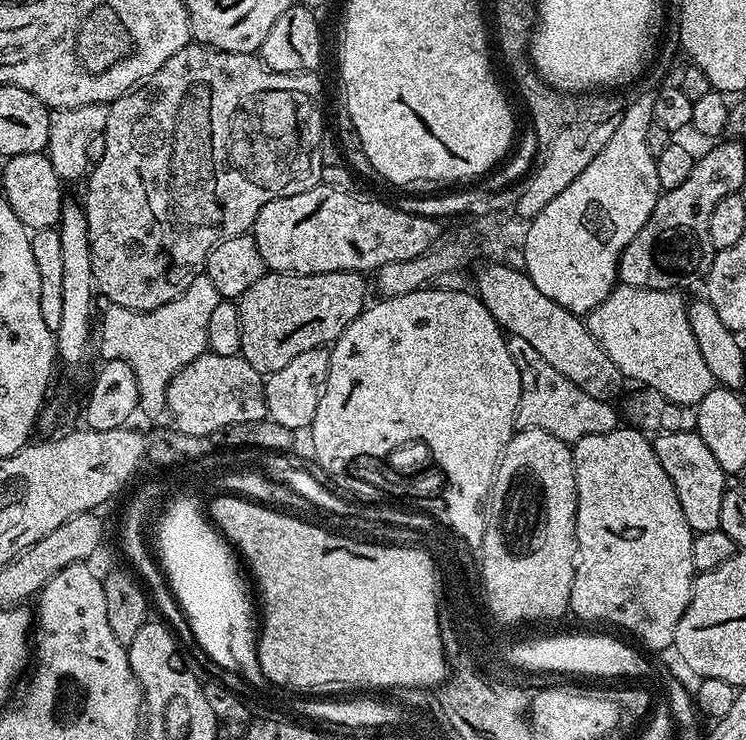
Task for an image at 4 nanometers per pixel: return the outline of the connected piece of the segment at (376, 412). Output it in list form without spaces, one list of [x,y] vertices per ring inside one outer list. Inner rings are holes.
[[[431,286],[420,288],[414,294],[402,294],[401,296],[390,296],[387,298],[377,299],[377,304],[369,303],[363,312],[358,314],[358,318],[354,318],[354,322],[350,322],[350,326],[346,326],[346,330],[339,336],[336,343],[331,345],[330,351],[330,374],[326,378],[326,386],[322,398],[318,402],[318,414],[314,414],[314,422],[310,429],[312,435],[312,452],[316,457],[315,463],[332,464],[332,460],[340,460],[340,456],[356,456],[356,452],[384,452],[384,448],[392,448],[392,444],[400,444],[400,440],[408,440],[408,436],[424,436],[424,440],[428,440],[428,444],[432,444],[432,448],[436,448],[436,456],[440,456],[440,464],[444,464],[444,468],[448,468],[448,480],[452,480],[452,488],[448,488],[448,500],[444,500],[444,512],[440,512],[441,525],[449,528],[453,532],[457,541],[469,544],[470,546],[478,546],[484,543],[484,535],[486,534],[486,526],[488,518],[486,515],[486,505],[489,503],[492,495],[492,484],[496,480],[496,468],[500,464],[500,456],[506,450],[506,446],[512,440],[514,429],[516,428],[516,411],[518,410],[518,402],[520,401],[520,375],[518,374],[518,366],[514,366],[514,358],[510,358],[510,350],[508,349],[508,341],[505,333],[494,322],[494,318],[490,314],[490,310],[486,310],[486,306],[480,301],[480,297],[471,291],[451,292],[450,290],[436,290]]]

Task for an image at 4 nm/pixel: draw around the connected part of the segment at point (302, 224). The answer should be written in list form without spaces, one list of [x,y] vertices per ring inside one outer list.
[[[317,183],[302,194],[290,194],[286,198],[274,198],[258,210],[258,218],[252,223],[250,234],[258,242],[262,262],[270,272],[293,272],[294,274],[326,274],[327,272],[371,273],[386,266],[386,262],[406,262],[406,258],[418,258],[428,252],[441,239],[439,219],[419,216],[402,210],[395,203],[383,204],[380,200],[367,200],[355,196],[355,191],[331,188]]]

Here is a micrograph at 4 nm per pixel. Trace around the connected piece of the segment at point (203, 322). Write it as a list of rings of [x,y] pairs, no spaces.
[[[201,274],[194,278],[194,282],[190,282],[190,286],[186,286],[186,290],[182,290],[182,294],[178,294],[178,298],[174,298],[149,312],[135,312],[129,308],[110,303],[105,303],[101,312],[99,309],[98,330],[100,326],[101,357],[104,360],[121,360],[126,362],[126,366],[130,366],[130,370],[134,372],[134,378],[138,382],[139,411],[141,413],[145,412],[148,416],[156,416],[159,412],[163,413],[167,403],[168,383],[171,382],[174,374],[182,366],[186,366],[194,358],[198,358],[202,353],[208,351],[206,330],[214,306],[218,306],[221,299],[218,290],[214,290],[214,282],[210,282],[208,275]]]

